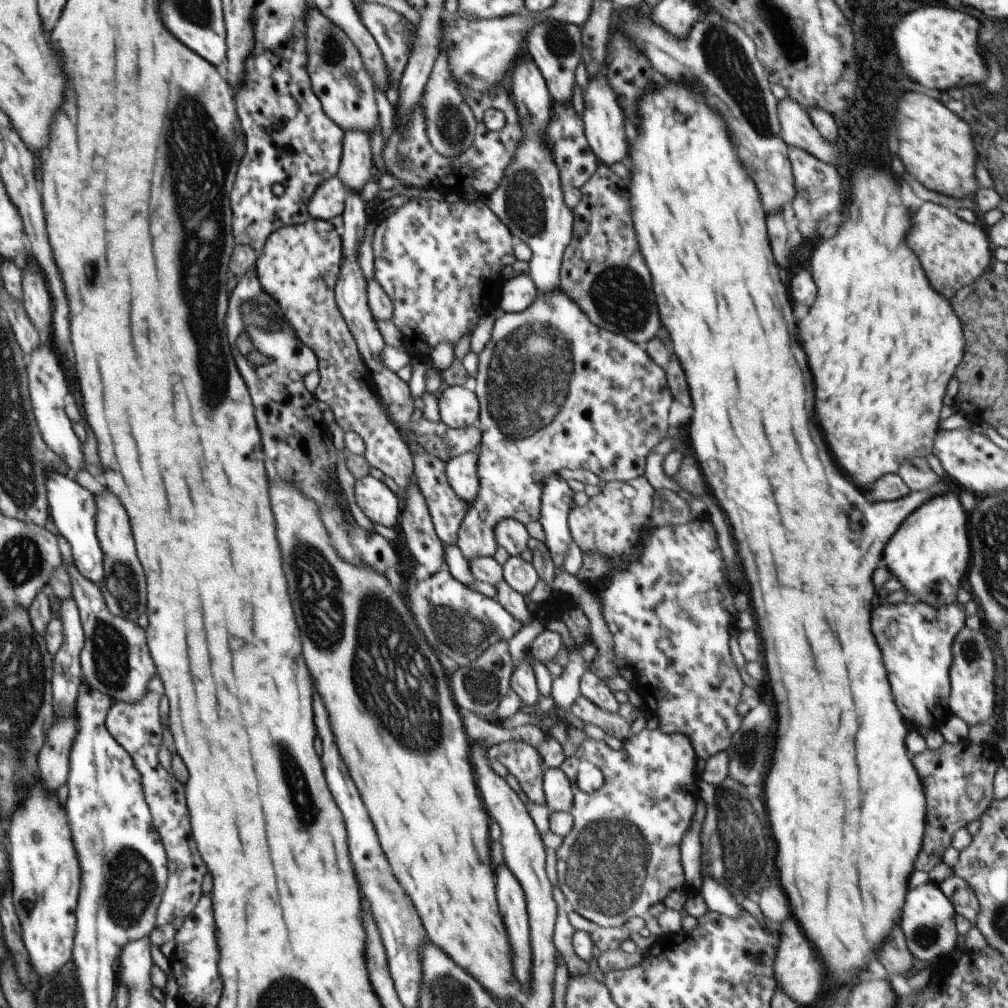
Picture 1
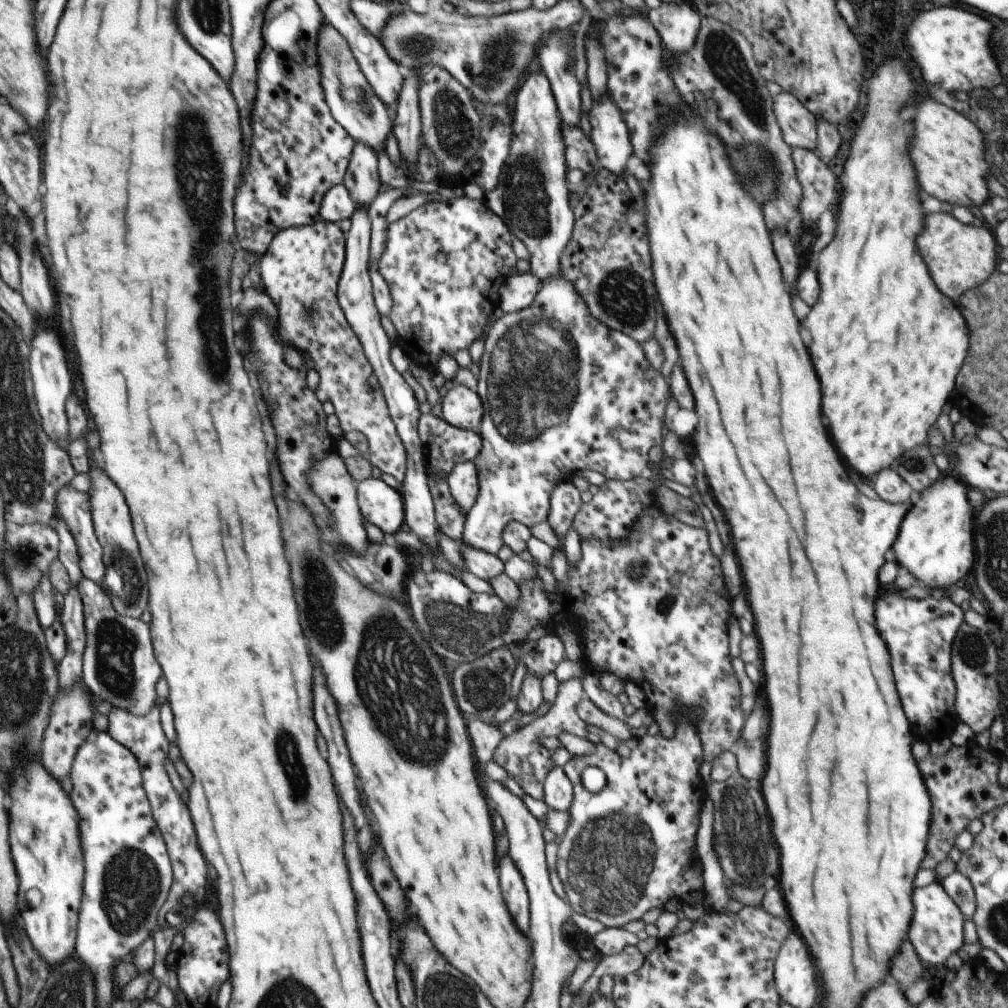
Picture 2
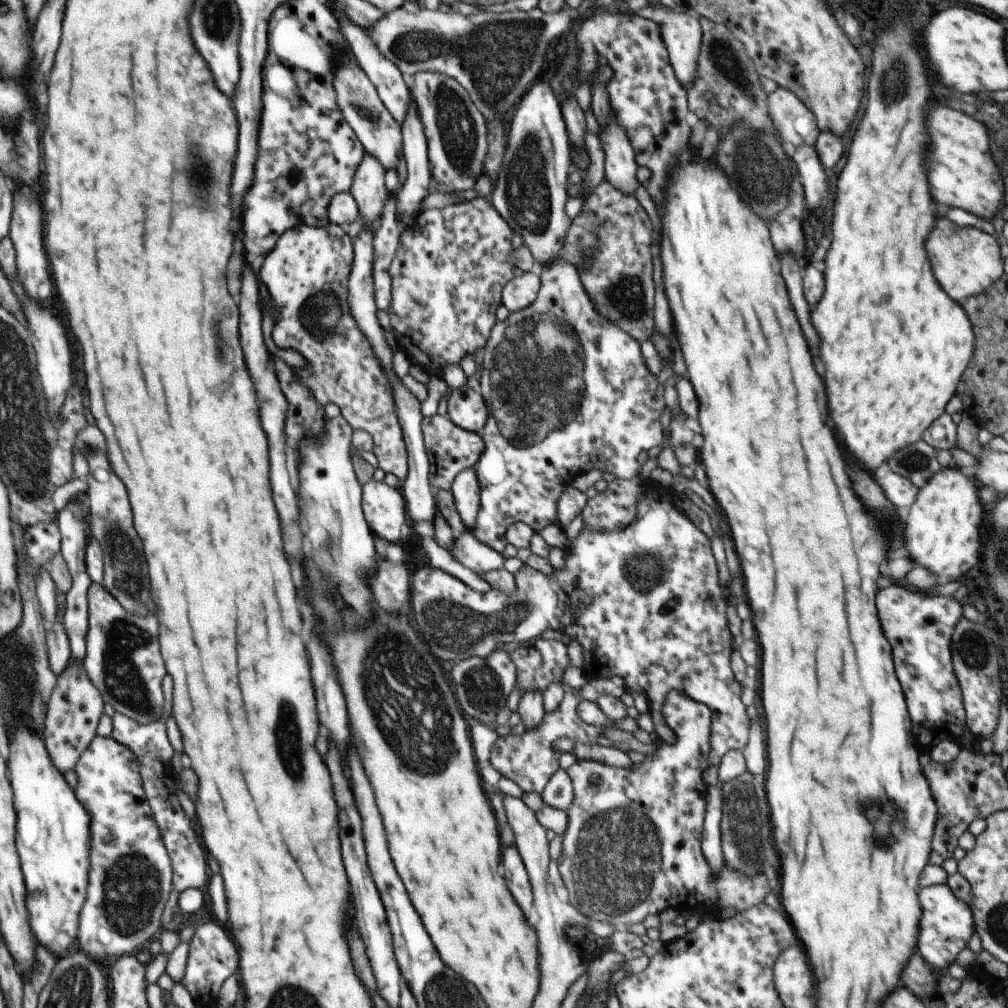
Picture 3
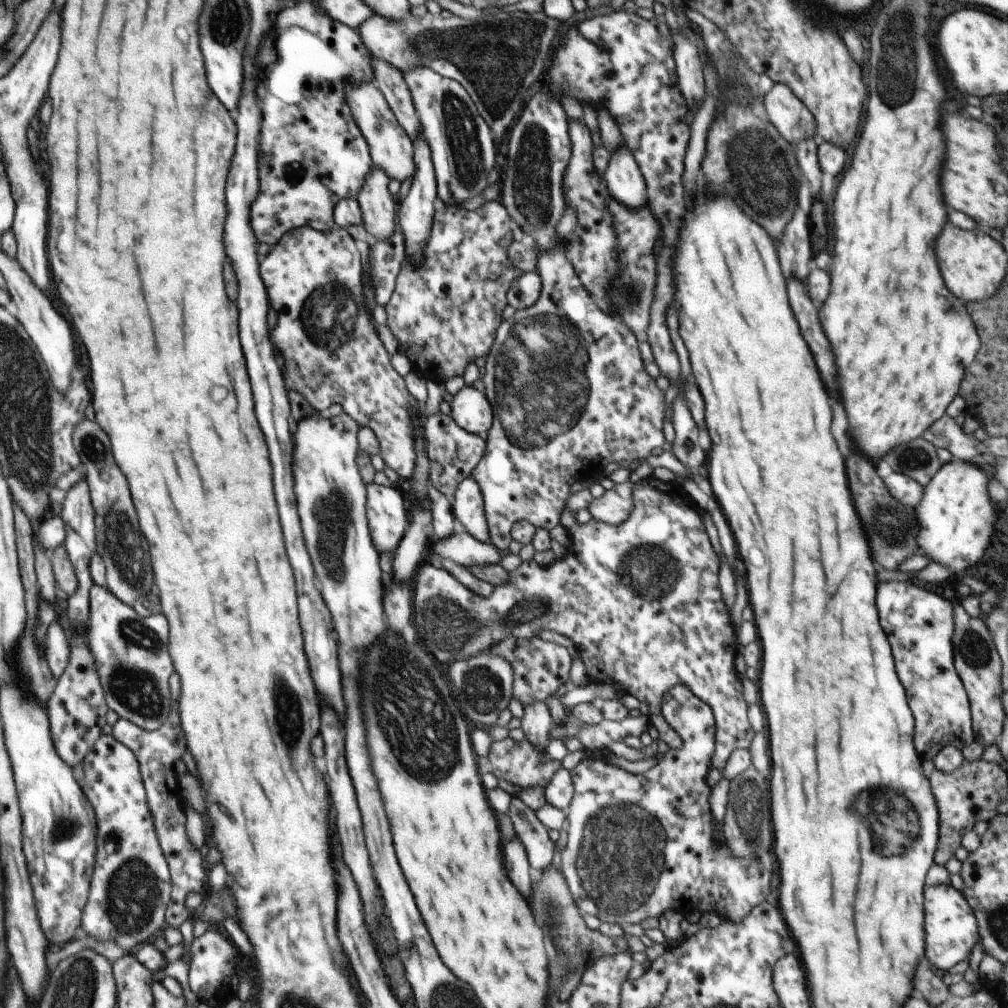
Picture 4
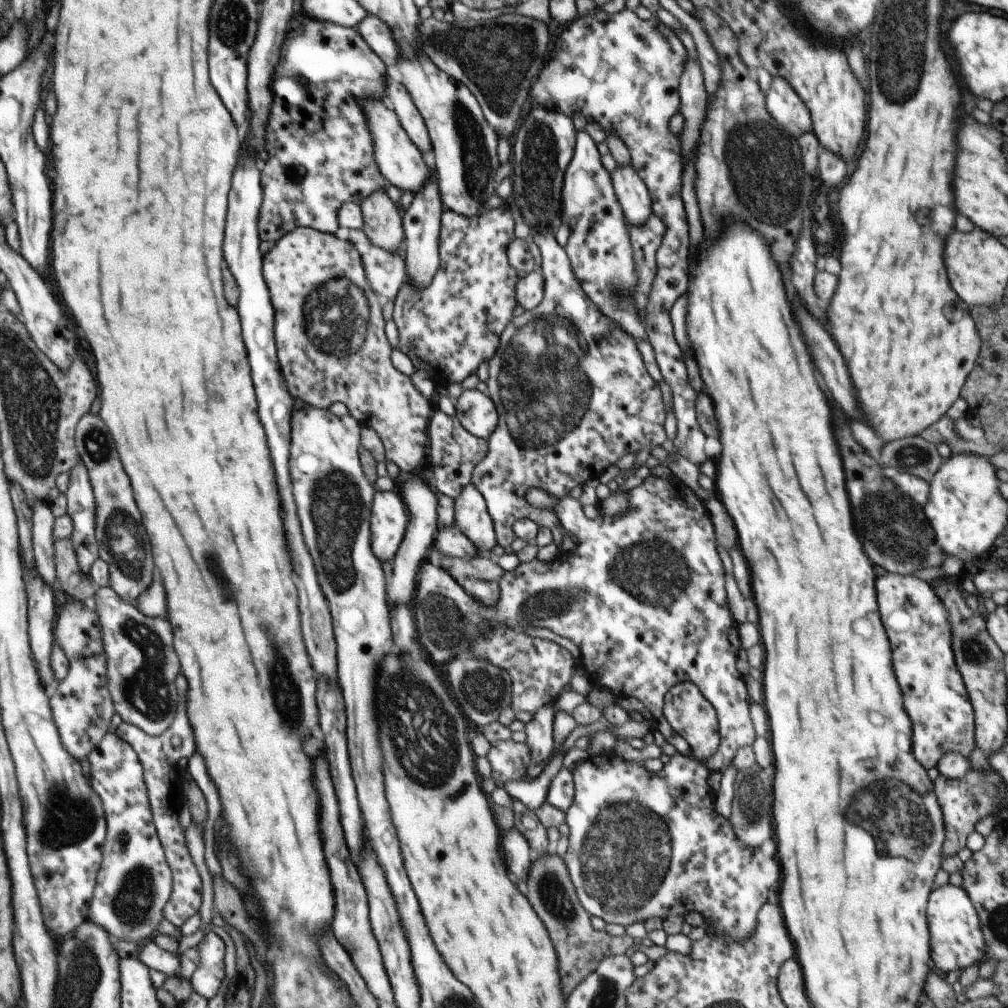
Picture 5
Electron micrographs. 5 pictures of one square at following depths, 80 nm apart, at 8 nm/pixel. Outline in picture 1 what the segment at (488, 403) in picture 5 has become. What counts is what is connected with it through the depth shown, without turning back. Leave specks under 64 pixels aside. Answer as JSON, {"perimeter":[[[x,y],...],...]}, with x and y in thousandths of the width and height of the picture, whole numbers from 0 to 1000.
{"perimeter":[[[442,383],[435,396],[438,419],[448,426],[474,423],[475,399],[471,389],[456,383]]]}

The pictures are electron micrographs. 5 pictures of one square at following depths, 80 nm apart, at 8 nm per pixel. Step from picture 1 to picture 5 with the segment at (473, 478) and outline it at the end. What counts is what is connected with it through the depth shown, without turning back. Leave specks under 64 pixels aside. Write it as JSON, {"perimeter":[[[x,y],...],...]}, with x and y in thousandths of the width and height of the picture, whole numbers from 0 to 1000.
{"perimeter":[[[468,479],[451,494],[451,520],[473,543],[474,549],[485,550],[493,541],[481,494]]]}

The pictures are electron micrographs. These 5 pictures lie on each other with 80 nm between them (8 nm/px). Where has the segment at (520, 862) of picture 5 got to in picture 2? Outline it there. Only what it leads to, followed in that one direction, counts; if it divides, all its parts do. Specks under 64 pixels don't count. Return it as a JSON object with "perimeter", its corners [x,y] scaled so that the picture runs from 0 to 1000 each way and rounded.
{"perimeter":[[[504,846],[496,853],[496,867],[494,869],[496,869],[496,879],[498,879],[500,893],[504,897],[504,903],[508,907],[510,915],[514,917],[514,921],[520,927],[524,927],[524,913],[526,913],[524,885],[514,861],[510,859],[510,855],[508,855]]]}

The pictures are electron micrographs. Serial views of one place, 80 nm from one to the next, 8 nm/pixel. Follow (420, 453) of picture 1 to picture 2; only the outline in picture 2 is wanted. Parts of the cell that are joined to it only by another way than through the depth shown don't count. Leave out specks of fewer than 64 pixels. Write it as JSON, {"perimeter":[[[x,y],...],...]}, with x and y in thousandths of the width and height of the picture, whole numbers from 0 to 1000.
{"perimeter":[[[425,469],[425,484],[431,496],[431,510],[434,526],[448,536],[458,535],[461,511],[454,498],[450,496],[442,476],[431,476],[431,470]]]}

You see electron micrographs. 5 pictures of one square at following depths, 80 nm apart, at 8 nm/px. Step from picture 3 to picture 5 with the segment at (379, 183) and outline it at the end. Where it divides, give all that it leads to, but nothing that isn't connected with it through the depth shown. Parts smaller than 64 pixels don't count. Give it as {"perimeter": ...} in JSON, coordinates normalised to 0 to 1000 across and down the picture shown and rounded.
{"perimeter":[[[382,189],[369,191],[359,199],[360,228],[372,245],[393,251],[401,245],[402,230],[398,205],[393,204]]]}

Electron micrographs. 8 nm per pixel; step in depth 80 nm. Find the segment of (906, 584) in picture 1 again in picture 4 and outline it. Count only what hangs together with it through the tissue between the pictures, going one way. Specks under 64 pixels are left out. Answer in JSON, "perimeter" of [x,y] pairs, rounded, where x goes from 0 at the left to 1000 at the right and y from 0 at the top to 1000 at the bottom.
{"perimeter":[[[945,455],[941,459],[936,460],[935,464],[927,470],[925,476],[917,483],[915,496],[908,503],[912,518],[910,539],[916,546],[915,550],[935,562],[940,562],[946,566],[946,570],[951,571],[955,565],[972,558],[974,550],[978,548],[986,531],[986,522],[990,518],[990,504],[994,504],[994,500],[987,499],[982,495],[980,478],[983,475],[965,457]]]}

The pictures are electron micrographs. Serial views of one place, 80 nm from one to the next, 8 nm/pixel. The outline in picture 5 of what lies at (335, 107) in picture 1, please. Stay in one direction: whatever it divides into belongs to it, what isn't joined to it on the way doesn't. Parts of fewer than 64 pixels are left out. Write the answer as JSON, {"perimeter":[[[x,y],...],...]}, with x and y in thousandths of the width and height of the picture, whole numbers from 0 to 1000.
{"perimeter":[[[362,98],[358,104],[370,137],[371,155],[377,171],[385,183],[396,187],[398,190],[414,191],[428,177],[426,158],[413,147],[395,119],[394,113],[384,100]]]}

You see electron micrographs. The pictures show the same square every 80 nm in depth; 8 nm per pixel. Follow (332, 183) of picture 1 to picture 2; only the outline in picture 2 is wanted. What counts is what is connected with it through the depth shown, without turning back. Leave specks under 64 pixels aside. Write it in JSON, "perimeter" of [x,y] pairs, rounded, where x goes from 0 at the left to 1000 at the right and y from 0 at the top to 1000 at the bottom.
{"perimeter":[[[335,183],[329,185],[327,188],[323,188],[323,192],[317,200],[315,214],[323,220],[335,222],[339,218],[347,217],[353,206],[353,200],[347,194],[346,189],[340,183]]]}

